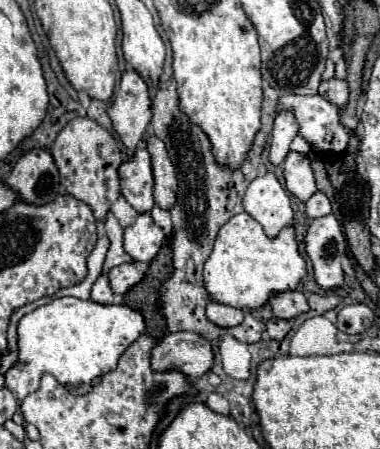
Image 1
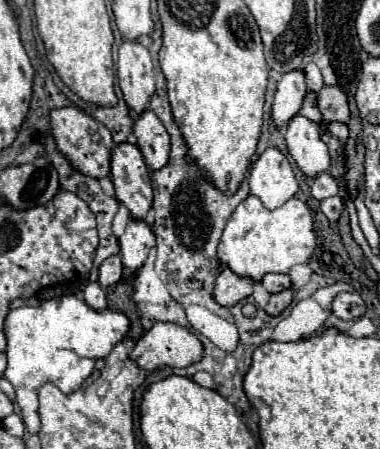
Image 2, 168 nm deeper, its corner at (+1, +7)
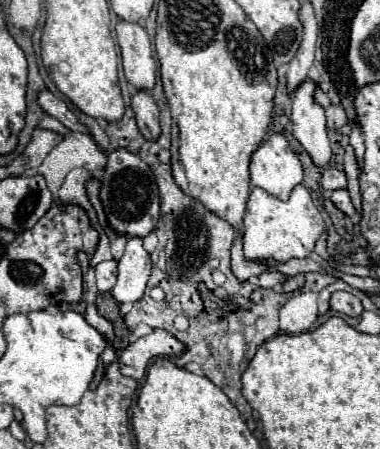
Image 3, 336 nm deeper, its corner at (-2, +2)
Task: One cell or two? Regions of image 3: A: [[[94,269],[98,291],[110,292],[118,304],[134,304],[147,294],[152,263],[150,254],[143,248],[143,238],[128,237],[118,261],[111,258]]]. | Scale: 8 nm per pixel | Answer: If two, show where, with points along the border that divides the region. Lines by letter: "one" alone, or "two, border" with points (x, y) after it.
A: two, border (118, 261), (116, 281), (110, 291)

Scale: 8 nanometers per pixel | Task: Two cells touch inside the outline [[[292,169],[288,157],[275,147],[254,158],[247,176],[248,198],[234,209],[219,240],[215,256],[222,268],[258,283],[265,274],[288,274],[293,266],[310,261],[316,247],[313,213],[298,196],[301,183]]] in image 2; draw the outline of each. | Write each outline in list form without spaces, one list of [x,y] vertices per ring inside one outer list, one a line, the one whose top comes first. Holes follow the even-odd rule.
[[[268,147],[260,157],[254,158],[248,171],[249,195],[260,199],[267,210],[281,208],[300,193],[288,157],[275,147]]]
[[[248,195],[228,218],[215,256],[222,268],[258,283],[265,274],[288,274],[293,266],[308,263],[316,247],[313,229],[313,213],[301,197],[292,197],[281,208],[270,211],[256,196]]]

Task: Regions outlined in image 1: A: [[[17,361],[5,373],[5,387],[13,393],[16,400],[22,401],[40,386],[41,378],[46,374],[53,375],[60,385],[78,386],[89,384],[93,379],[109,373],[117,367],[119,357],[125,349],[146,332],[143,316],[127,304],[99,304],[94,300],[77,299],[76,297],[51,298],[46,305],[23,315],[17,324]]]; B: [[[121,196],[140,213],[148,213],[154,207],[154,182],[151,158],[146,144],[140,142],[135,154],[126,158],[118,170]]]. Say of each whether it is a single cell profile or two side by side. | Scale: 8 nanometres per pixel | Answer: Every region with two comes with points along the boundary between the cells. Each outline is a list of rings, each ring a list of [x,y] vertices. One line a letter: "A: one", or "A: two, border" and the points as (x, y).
A: one
B: one

